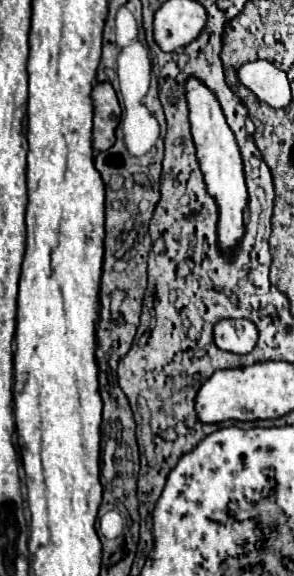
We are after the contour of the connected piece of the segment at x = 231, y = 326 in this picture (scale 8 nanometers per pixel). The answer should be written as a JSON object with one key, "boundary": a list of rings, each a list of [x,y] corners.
{"boundary":[[[219,320],[213,326],[217,348],[233,354],[249,354],[257,344],[257,328],[249,320]]]}

